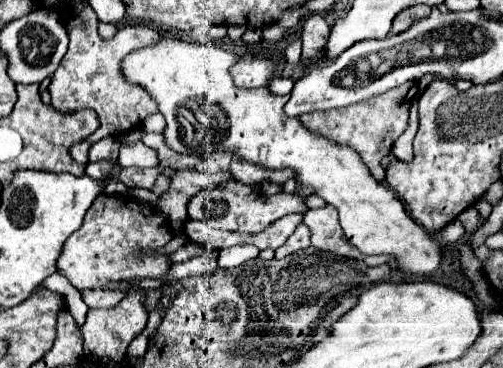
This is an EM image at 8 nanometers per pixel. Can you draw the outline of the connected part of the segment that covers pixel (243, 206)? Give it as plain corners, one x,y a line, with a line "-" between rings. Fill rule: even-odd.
230,180
230,182
222,182
220,186
216,186
214,190
206,192
206,200
204,200
204,192
196,194
190,198
188,202
188,216
196,218
196,220
204,220
208,224
212,224
214,228
220,230
232,230
232,232
262,232
264,228
268,228
274,220
292,214
292,212
306,212
306,204
304,198
296,196
296,194
286,194
280,192
276,196
254,196
254,186
246,186
242,182

